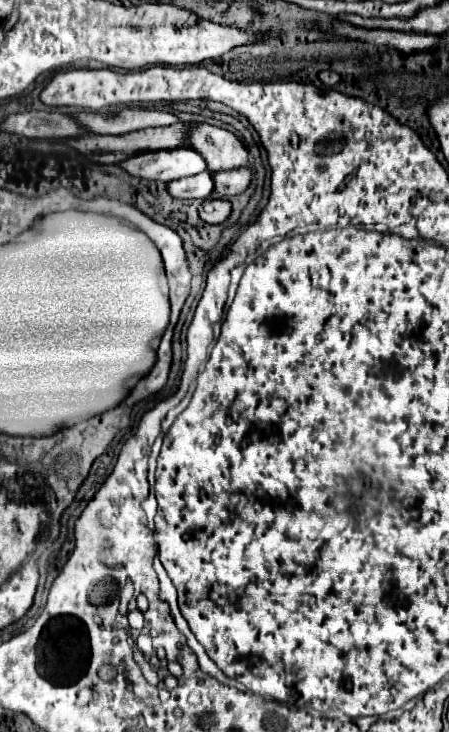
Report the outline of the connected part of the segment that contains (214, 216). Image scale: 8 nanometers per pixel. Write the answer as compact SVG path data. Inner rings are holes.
M209 198L199 208L199 216L207 224L221 224L229 218L229 214L231 214L231 202L221 198Z

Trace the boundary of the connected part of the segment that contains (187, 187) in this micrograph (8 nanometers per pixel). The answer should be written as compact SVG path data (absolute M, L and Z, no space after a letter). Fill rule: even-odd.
M201 172L201 176L189 176L169 184L169 194L175 198L209 198L213 194L213 174Z

